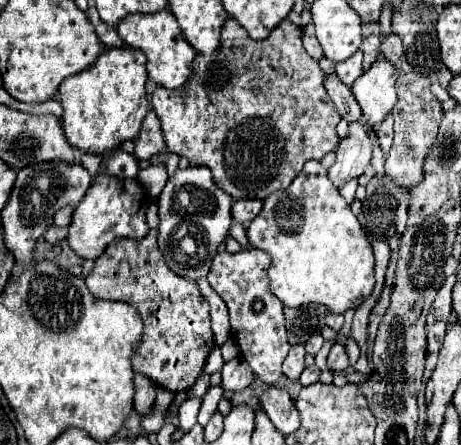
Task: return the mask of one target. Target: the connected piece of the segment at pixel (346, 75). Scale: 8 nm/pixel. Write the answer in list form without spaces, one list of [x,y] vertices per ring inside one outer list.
[[[357,51],[351,57],[347,57],[345,61],[337,63],[337,77],[345,83],[345,85],[353,85],[353,81],[363,73],[363,53]]]

